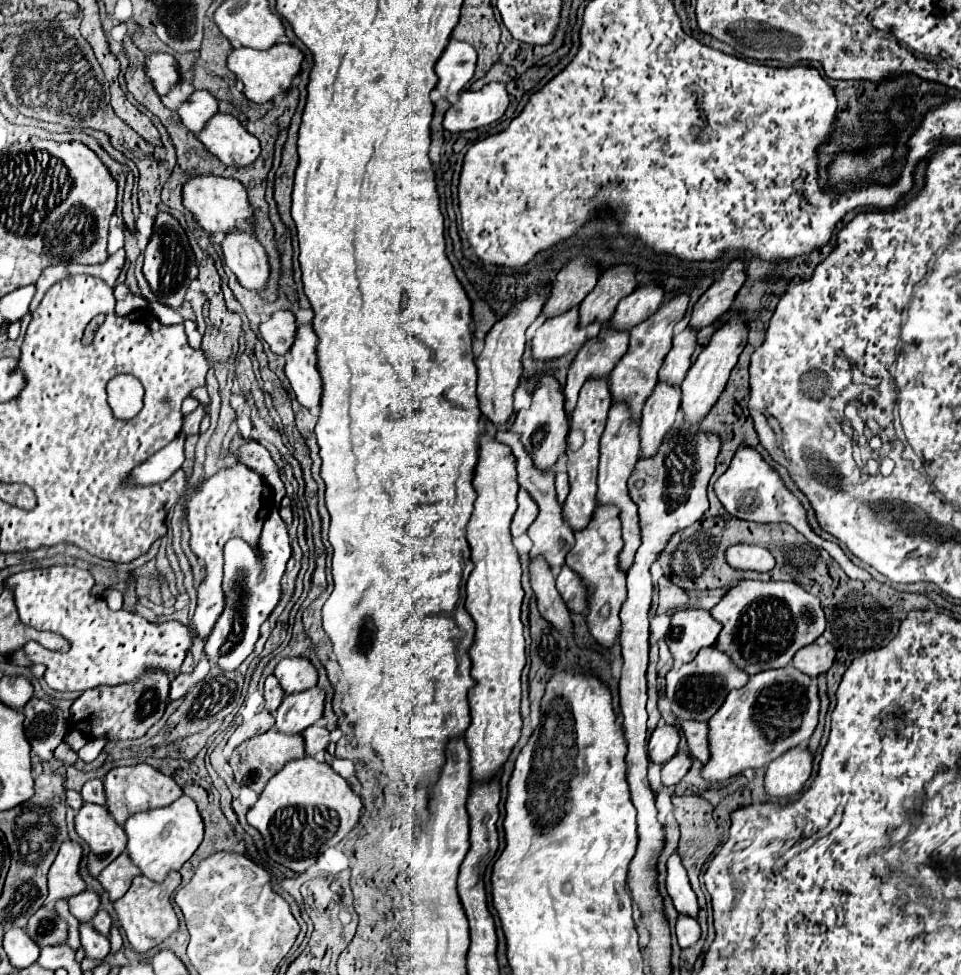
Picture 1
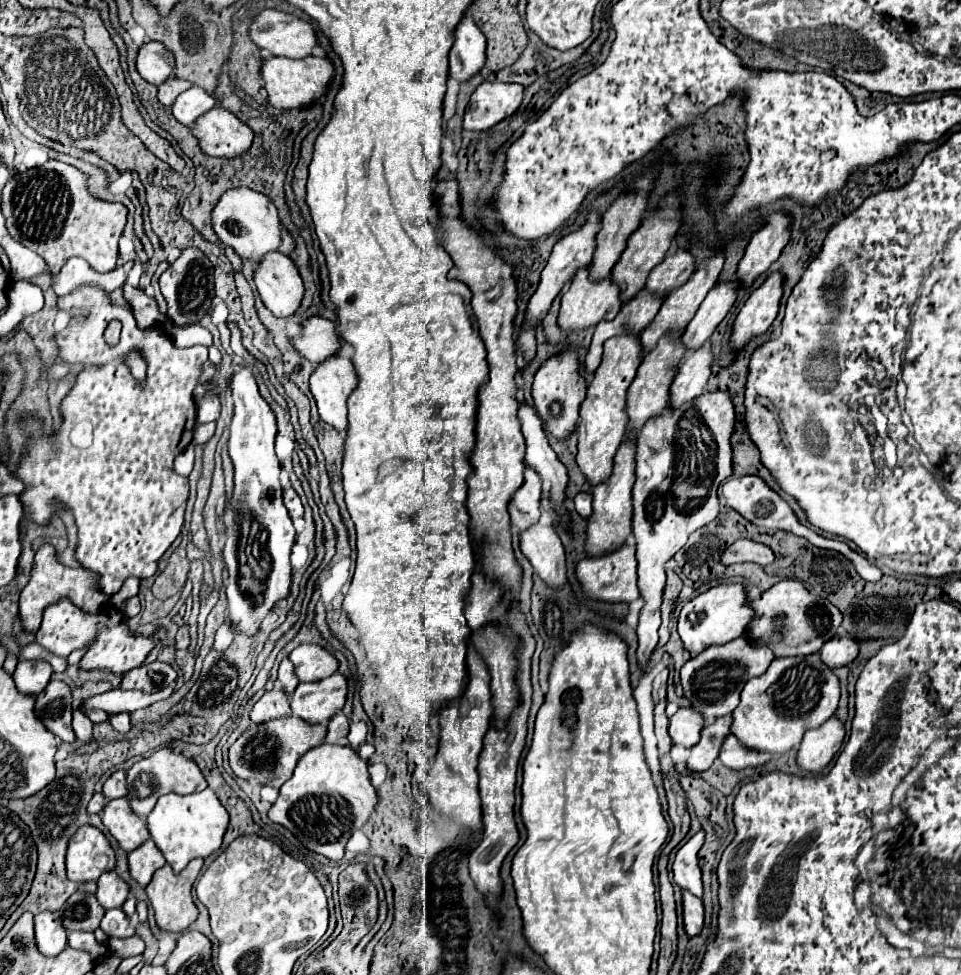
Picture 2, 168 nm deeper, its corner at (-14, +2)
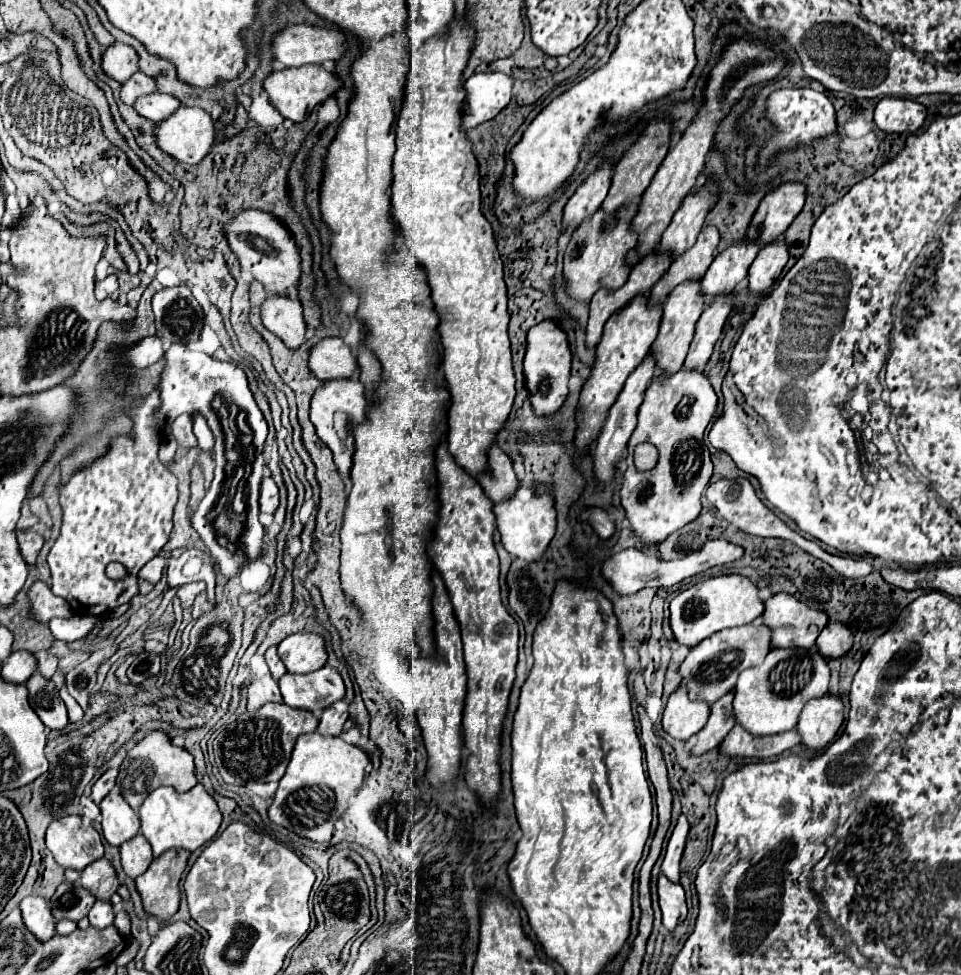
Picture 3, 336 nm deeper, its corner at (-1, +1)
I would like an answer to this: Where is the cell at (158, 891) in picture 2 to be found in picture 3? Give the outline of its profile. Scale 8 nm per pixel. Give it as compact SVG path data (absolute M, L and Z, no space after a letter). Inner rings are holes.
M166 852L154 858L150 868L136 878L136 890L146 914L168 922L180 906L180 876L188 862L188 852Z

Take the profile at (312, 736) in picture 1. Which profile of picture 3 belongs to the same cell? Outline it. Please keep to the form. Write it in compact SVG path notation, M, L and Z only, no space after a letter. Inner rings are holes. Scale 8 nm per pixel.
M336 702L330 708L324 710L320 724L318 724L318 734L322 736L340 736L344 722L348 720L348 712L346 712L346 704L344 702Z

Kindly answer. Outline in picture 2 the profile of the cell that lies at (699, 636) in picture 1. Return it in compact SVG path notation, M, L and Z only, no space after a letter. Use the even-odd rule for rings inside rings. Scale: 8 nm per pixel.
M721 583L683 605L679 615L679 635L685 643L685 649L691 655L699 655L703 649L711 645L723 645L743 635L743 631L747 629L747 625L755 615L753 609L747 605L745 593L747 591L743 583Z

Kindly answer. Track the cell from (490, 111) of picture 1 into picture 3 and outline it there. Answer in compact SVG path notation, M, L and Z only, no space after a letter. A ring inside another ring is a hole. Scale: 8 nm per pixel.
M472 74L464 82L466 100L462 104L462 126L466 130L474 128L506 108L512 98L512 84L514 80L506 74Z

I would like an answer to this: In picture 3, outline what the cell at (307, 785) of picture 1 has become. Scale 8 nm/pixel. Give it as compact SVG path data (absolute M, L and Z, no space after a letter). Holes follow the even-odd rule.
M318 732L304 734L296 740L290 764L276 790L274 802L268 808L270 822L308 838L312 842L328 844L334 834L334 824L346 812L348 798L364 782L368 756L358 746L346 744L338 738L322 738Z

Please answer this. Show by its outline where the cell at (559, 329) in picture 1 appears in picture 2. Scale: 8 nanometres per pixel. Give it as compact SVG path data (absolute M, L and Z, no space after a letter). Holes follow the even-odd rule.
M585 265L583 269L579 269L579 273L575 273L575 277L571 279L569 291L563 293L563 297L561 297L559 327L565 329L565 331L577 331L577 329L587 329L591 325L597 325L603 319L611 321L621 309L619 293L621 293L621 289L615 287L611 275L601 279L601 281L595 281L589 275L589 265Z

